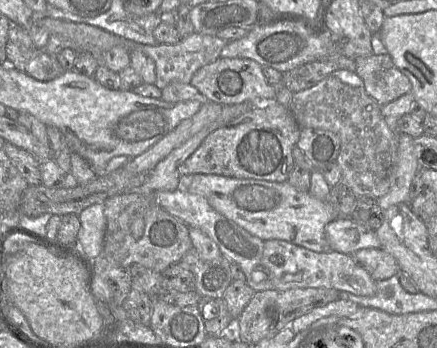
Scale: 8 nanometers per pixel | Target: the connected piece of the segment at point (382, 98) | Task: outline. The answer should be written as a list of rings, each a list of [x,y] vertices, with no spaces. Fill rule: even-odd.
[[[386,54],[355,58],[356,70],[364,83],[366,93],[380,106],[411,92],[412,84]]]

